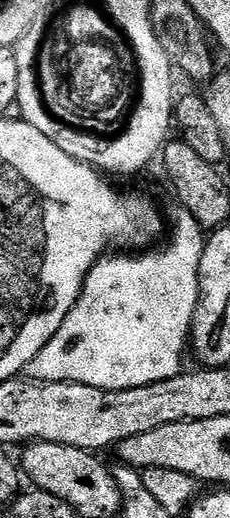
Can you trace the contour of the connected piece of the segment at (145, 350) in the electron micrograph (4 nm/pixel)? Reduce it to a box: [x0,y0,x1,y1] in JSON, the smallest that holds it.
[26,211,206,389]

